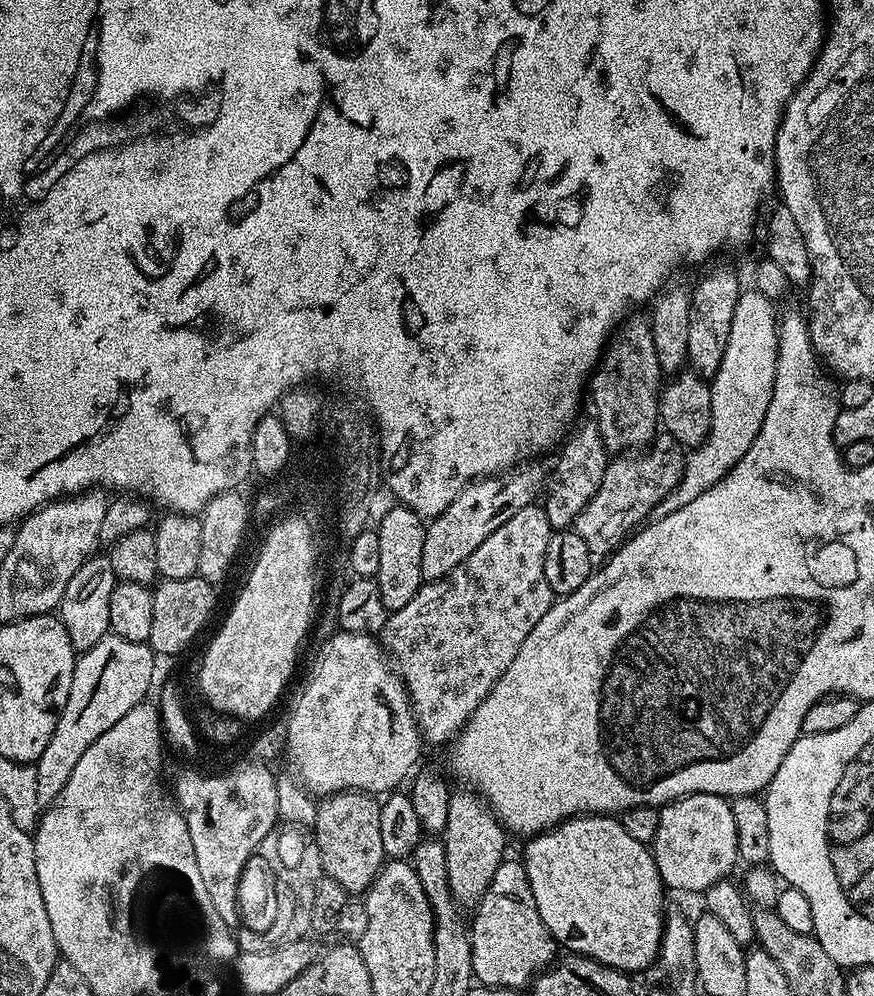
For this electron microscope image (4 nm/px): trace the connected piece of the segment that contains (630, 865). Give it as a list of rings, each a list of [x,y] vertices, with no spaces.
[[[589,814],[587,816],[574,816],[570,820],[564,820],[556,825],[555,828],[549,828],[547,832],[540,833],[539,836],[533,836],[527,841],[528,844],[524,848],[524,856],[522,855],[522,863],[528,881],[530,882],[530,890],[534,890],[534,903],[538,905],[538,914],[542,914],[542,922],[550,930],[552,937],[556,939],[557,945],[568,947],[569,953],[578,956],[589,956],[592,960],[602,962],[611,968],[617,968],[620,972],[629,974],[637,974],[643,968],[648,968],[660,955],[660,938],[664,929],[664,913],[666,911],[666,903],[664,904],[664,895],[666,889],[660,875],[658,874],[658,866],[654,862],[649,845],[638,842],[634,838],[630,838],[630,834],[626,834],[626,830],[622,830],[619,819],[612,814]]]

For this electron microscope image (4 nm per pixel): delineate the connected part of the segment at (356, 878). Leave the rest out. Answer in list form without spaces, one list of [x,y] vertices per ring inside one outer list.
[[[334,792],[316,805],[314,835],[321,855],[323,875],[338,882],[349,894],[363,894],[386,863],[378,826],[380,804],[367,792]]]

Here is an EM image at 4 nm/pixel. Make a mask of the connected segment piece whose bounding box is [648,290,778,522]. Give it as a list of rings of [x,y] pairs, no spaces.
[[[741,291],[738,306],[734,306],[734,322],[730,326],[730,342],[726,342],[722,366],[718,366],[718,374],[710,380],[712,413],[708,436],[685,455],[684,473],[678,486],[650,510],[649,521],[662,522],[662,518],[674,514],[674,510],[682,510],[686,502],[694,502],[698,494],[706,494],[706,490],[710,490],[710,486],[722,479],[740,461],[742,454],[750,450],[750,442],[758,438],[762,418],[766,418],[766,406],[770,406],[776,373],[778,312],[772,308],[775,308],[773,301],[762,293]]]

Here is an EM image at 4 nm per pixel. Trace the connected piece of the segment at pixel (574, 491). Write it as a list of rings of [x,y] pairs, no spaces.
[[[588,418],[585,424],[579,424],[567,433],[566,439],[559,445],[560,457],[557,458],[552,472],[550,468],[547,473],[546,487],[542,492],[542,507],[554,530],[568,530],[575,525],[586,502],[590,502],[590,498],[598,494],[598,486],[602,486],[602,478],[606,475],[606,466],[610,459],[609,450],[602,442],[602,434],[595,419]]]

